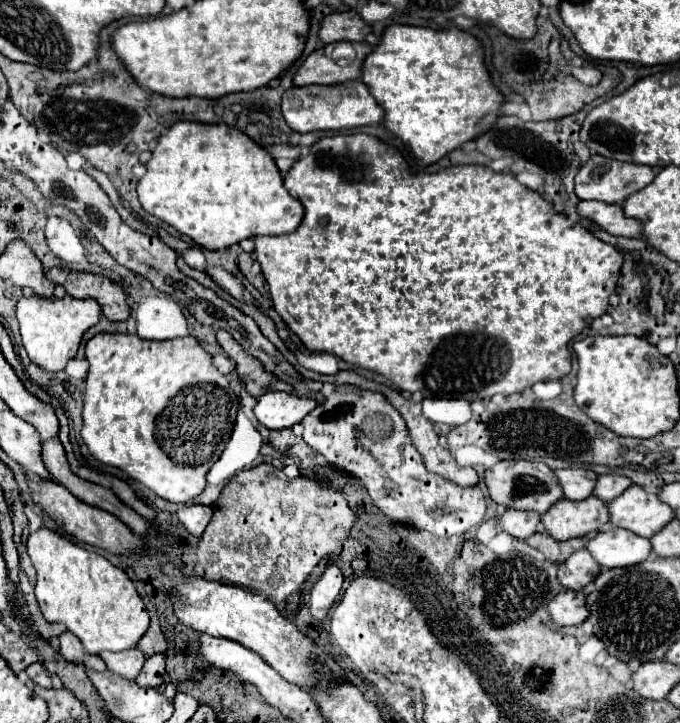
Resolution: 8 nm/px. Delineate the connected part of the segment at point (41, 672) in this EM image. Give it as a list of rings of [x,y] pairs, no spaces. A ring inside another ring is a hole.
[[[34,662],[32,666],[28,666],[28,676],[38,684],[38,686],[44,686],[44,688],[52,688],[52,680],[46,672],[46,668],[42,666],[42,662]]]

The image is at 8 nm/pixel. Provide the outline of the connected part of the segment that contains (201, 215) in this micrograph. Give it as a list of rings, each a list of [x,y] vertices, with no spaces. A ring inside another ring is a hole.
[[[180,120],[160,136],[152,158],[146,164],[148,172],[138,182],[138,198],[146,212],[168,222],[180,234],[190,236],[194,244],[208,250],[222,250],[244,238],[278,236],[292,232],[304,218],[304,206],[284,188],[284,178],[274,158],[250,136],[224,124],[204,124]]]

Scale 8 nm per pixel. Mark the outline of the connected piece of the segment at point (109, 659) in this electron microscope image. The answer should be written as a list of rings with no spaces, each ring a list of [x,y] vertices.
[[[136,646],[136,648],[128,648],[128,650],[120,650],[120,652],[100,652],[100,658],[106,662],[108,670],[122,674],[128,680],[134,680],[140,674],[140,668],[146,660],[144,652]]]

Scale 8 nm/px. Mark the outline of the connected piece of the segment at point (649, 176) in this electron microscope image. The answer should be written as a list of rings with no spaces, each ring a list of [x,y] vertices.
[[[594,154],[580,168],[580,172],[576,176],[576,194],[580,200],[600,200],[600,202],[610,202],[610,204],[620,204],[630,194],[646,188],[654,180],[654,176],[656,176],[656,170],[652,166],[620,162],[620,160],[612,160],[612,158]]]

